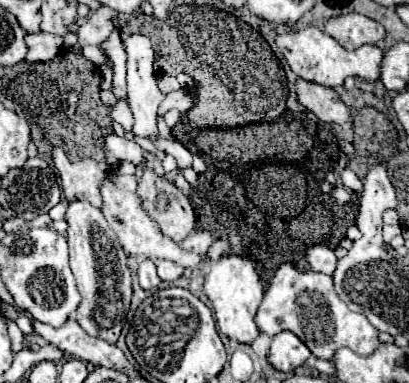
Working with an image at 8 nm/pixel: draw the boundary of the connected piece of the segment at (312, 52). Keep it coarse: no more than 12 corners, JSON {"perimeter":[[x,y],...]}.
{"perimeter":[[319,27],[277,37],[295,75],[325,87],[375,83],[379,45],[347,51]]}

